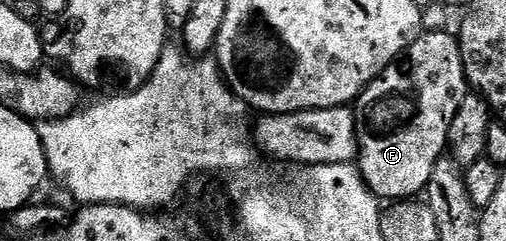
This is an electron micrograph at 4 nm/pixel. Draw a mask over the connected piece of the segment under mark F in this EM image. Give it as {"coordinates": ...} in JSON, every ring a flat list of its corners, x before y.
{"coordinates":[[433,30,430,34,429,31,422,33,405,49,395,65,387,67,360,94,352,107,357,129,355,166,370,192,381,200,413,200,424,191,435,164,446,153,451,120,455,120,455,112,459,112,459,104,463,104,470,90,469,81,465,79,460,41,454,35,452,38,441,30]]}

